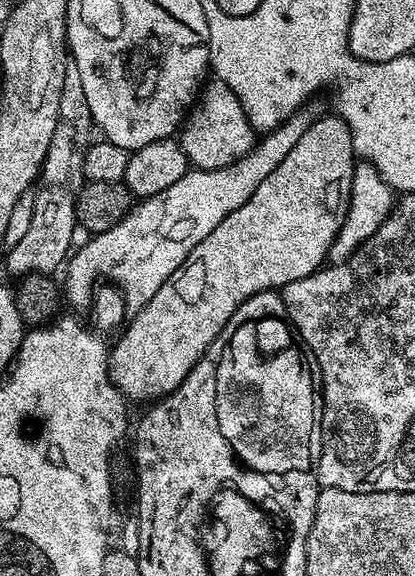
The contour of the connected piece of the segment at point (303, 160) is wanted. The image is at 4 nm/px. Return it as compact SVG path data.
M330 114L324 119L316 118L311 127L305 129L305 133L301 133L301 141L297 141L297 145L293 145L293 149L289 149L285 161L281 161L281 165L277 165L277 169L273 169L273 173L269 173L269 177L265 177L265 181L261 181L261 185L257 185L257 189L253 189L253 197L249 197L249 201L245 201L245 205L241 205L241 209L229 213L229 217L225 217L225 221L221 221L221 225L217 225L217 229L213 229L213 233L209 233L209 237L205 237L205 241L201 241L201 245L197 245L193 249L193 253L189 253L189 257L185 257L185 261L173 272L169 281L165 281L165 285L161 285L161 289L157 289L157 293L153 293L153 301L149 301L149 305L145 305L145 309L130 316L129 322L122 328L122 331L124 330L123 336L110 348L108 360L111 380L115 382L115 387L123 394L124 399L128 401L134 401L134 399L158 401L171 391L176 391L181 385L181 381L185 381L185 377L189 377L193 365L197 365L199 358L206 353L207 347L213 345L213 341L221 333L221 329L225 329L229 317L233 317L233 313L237 313L239 306L245 301L249 301L249 297L262 291L282 289L289 281L309 277L324 266L325 260L330 256L333 241L339 232L339 225L345 221L347 216L351 200L353 173L357 162L349 125L345 125L345 121L340 119L338 114Z

